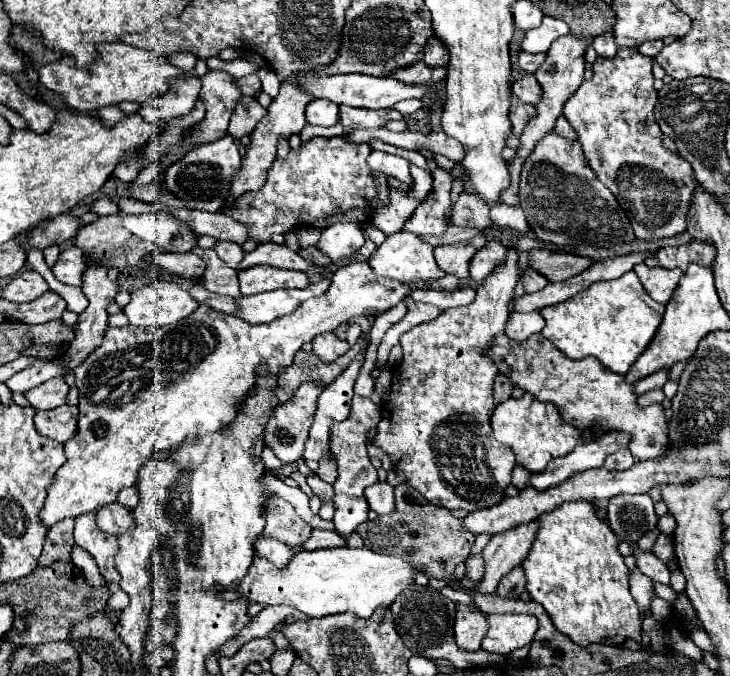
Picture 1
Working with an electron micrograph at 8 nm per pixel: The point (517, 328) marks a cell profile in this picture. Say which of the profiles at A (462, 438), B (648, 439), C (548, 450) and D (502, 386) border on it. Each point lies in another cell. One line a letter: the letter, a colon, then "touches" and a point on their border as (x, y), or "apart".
A: touches (506, 321)
B: touches (519, 341)
C: apart
D: apart

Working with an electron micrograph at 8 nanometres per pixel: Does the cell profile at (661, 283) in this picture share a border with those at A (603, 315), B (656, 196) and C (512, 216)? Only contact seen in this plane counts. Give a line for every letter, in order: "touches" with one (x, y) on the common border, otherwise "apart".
A: touches (644, 290)
B: apart
C: apart

